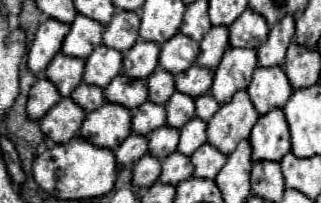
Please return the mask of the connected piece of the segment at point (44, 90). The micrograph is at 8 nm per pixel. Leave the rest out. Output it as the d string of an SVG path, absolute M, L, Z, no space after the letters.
M38 78L36 84L30 90L28 104L26 104L28 118L38 122L58 100L60 100L60 94L54 88L54 84L50 80L46 80L46 78Z

